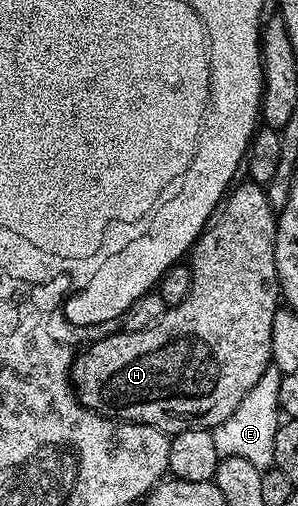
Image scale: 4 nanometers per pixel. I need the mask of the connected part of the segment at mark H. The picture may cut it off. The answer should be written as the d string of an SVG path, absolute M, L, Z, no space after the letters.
M252 181L244 182L238 182L221 200L220 205L211 213L204 231L193 244L191 254L187 259L187 266L191 271L191 289L184 301L177 307L169 307L164 317L155 321L147 329L142 331L118 330L118 335L109 335L106 339L91 344L82 355L80 352L79 357L74 358L71 382L78 403L82 403L83 406L91 409L97 415L104 415L107 419L115 419L123 423L142 423L166 433L176 433L186 431L189 427L212 429L219 426L223 421L227 421L227 417L231 417L231 413L235 413L239 401L243 401L243 397L247 397L247 393L251 393L255 381L259 381L261 374L271 365L273 357L271 353L271 321L275 321L275 313L279 310L281 282L277 279L277 262L275 261L277 215L269 203L266 188L262 184Z

